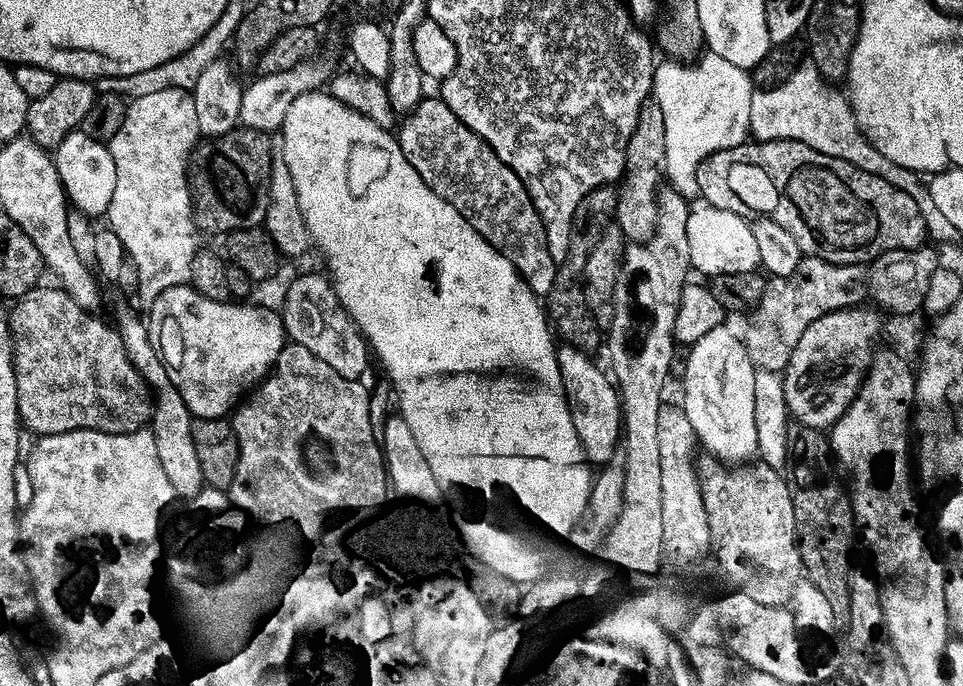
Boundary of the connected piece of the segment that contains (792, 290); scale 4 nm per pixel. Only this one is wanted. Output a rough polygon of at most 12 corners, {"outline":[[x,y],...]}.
{"outline":[[807,255],[772,276],[742,339],[781,373],[826,313],[869,297],[865,265]]}

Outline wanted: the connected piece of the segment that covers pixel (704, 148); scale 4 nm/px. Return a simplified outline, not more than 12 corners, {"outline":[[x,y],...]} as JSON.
{"outline":[[705,51],[652,79],[667,183],[692,200],[708,156],[747,141],[749,71]]}

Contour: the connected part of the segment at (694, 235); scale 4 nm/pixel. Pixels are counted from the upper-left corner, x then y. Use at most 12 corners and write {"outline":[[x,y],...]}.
{"outline":[[707,200],[688,215],[695,271],[755,272],[753,225]]}

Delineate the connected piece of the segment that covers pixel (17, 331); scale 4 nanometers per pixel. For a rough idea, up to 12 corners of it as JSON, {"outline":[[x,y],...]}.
{"outline":[[62,287],[10,308],[21,425],[141,431],[153,393]]}

